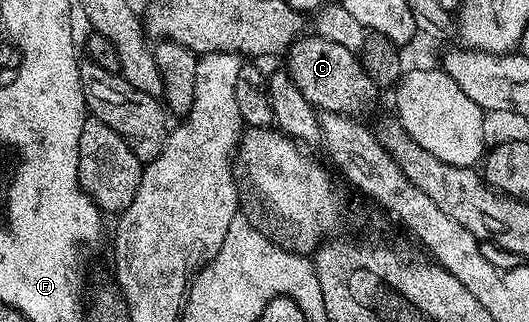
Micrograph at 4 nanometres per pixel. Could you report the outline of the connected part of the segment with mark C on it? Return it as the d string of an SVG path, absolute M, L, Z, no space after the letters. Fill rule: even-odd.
M302 35L289 46L287 58L289 77L303 91L303 95L314 105L314 108L327 113L344 113L361 115L373 105L379 96L377 85L361 66L358 54L347 51L339 43L331 43L331 39L323 39L316 35Z

